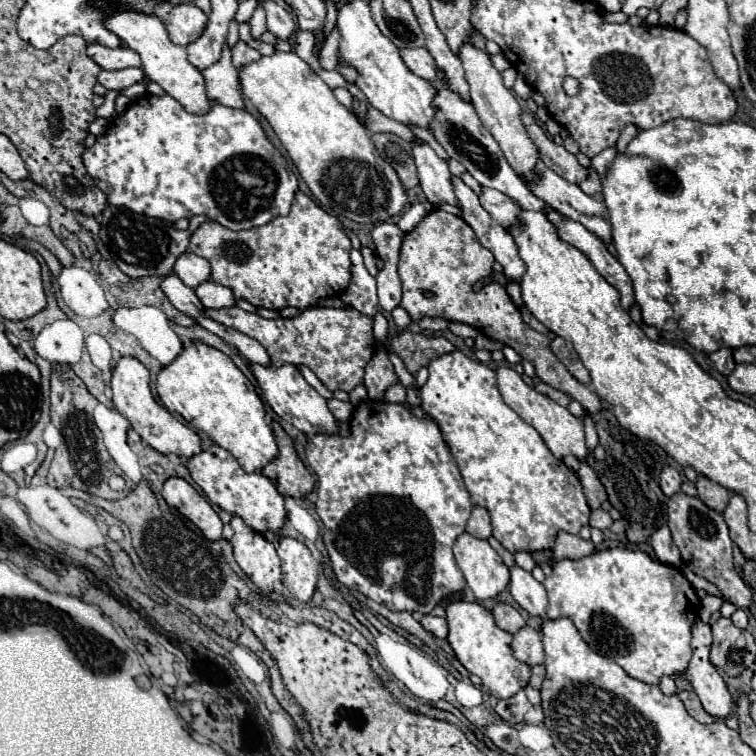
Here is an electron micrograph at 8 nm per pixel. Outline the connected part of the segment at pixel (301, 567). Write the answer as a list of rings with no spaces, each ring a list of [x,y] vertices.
[[[285,536],[277,544],[277,554],[281,558],[283,584],[289,588],[293,598],[309,602],[319,576],[319,564],[313,560],[309,548],[303,542]]]

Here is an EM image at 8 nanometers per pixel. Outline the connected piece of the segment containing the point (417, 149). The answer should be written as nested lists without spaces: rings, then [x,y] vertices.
[[[429,144],[413,146],[413,156],[417,164],[419,184],[431,204],[451,204],[461,206],[451,184],[451,172],[447,162],[435,154]]]

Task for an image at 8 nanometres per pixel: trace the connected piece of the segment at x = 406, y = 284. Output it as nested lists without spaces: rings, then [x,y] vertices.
[[[433,210],[421,220],[415,230],[403,238],[399,260],[399,276],[403,282],[401,306],[411,314],[415,322],[425,316],[439,316],[449,322],[465,322],[485,336],[511,346],[521,358],[535,364],[535,374],[541,378],[541,382],[569,394],[587,412],[601,412],[601,398],[589,386],[581,384],[567,372],[561,360],[549,350],[551,340],[545,334],[535,332],[523,322],[519,308],[513,304],[505,288],[499,284],[489,284],[483,290],[473,290],[473,284],[477,280],[491,274],[491,266],[493,254],[479,244],[469,224],[445,210]]]

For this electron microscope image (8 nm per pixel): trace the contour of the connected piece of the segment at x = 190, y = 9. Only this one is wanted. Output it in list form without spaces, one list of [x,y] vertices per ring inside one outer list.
[[[177,4],[169,12],[165,22],[169,38],[179,46],[195,42],[203,34],[205,26],[207,26],[207,14],[195,4]]]

